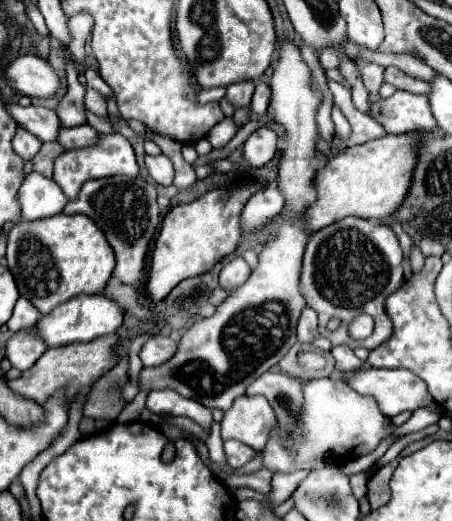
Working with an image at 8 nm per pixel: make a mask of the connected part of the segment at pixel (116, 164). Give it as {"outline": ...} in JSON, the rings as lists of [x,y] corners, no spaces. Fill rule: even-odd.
{"outline":[[[101,135],[101,141],[89,149],[71,149],[65,151],[63,155],[59,155],[55,159],[55,175],[53,179],[57,181],[57,185],[63,189],[63,193],[69,199],[77,197],[79,187],[89,181],[89,179],[101,179],[101,177],[113,177],[113,175],[127,175],[127,177],[137,177],[139,175],[139,165],[135,159],[135,151],[131,147],[131,143],[119,135]]]}

